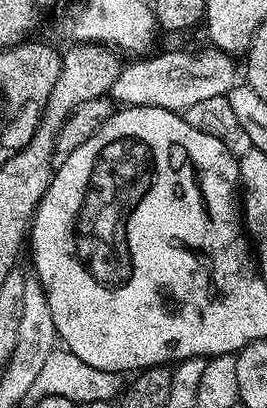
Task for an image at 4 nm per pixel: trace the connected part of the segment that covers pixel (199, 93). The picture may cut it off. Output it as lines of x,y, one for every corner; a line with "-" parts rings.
208,48
202,54
187,54
177,50
171,54
159,54
155,58
141,56
124,63
115,76
111,91
114,103
126,106
150,106
183,112
191,104
211,100
211,96
226,97
238,85
239,66
230,55
216,48

